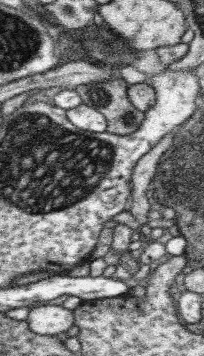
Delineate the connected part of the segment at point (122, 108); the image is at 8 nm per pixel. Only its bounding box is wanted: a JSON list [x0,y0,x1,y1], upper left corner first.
[74,76,145,135]

